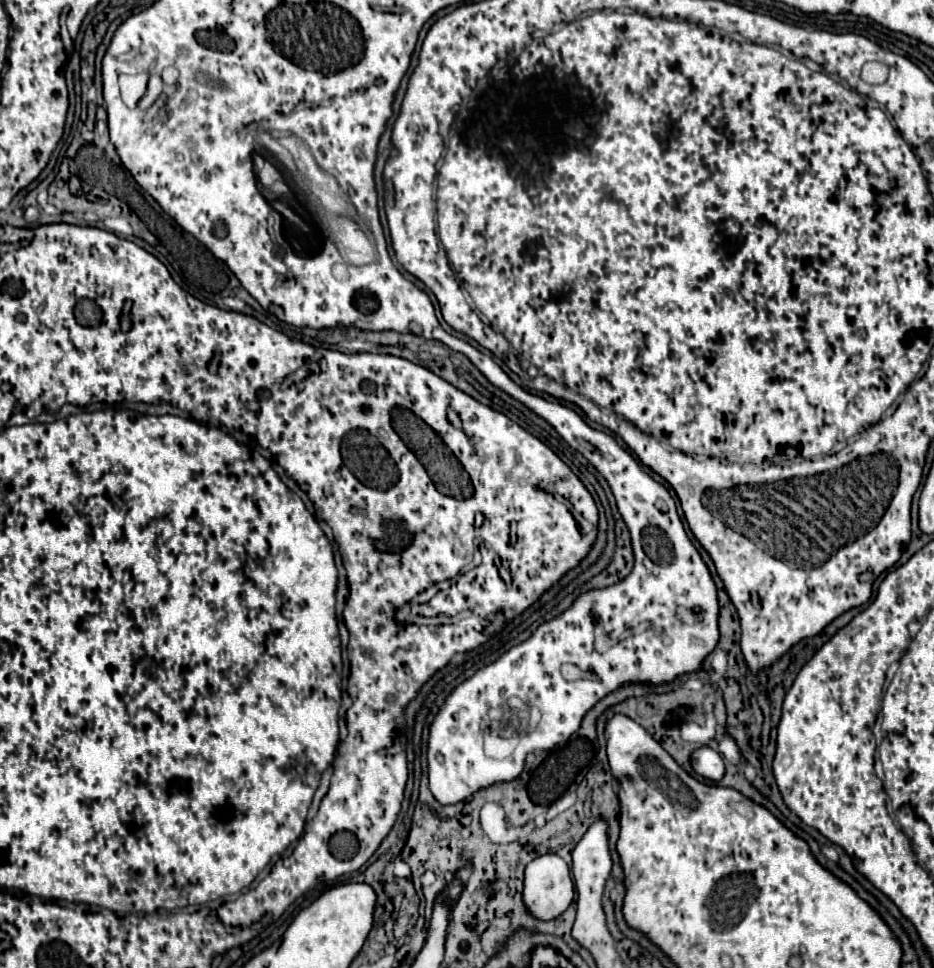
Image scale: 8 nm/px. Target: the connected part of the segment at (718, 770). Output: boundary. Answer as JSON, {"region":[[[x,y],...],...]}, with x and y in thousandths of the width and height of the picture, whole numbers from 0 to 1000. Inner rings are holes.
{"region":[[[753,771],[748,775],[744,775],[744,795],[761,806],[761,808],[770,808],[776,800],[776,791],[774,791],[774,783],[768,775],[759,773],[759,771]]]}

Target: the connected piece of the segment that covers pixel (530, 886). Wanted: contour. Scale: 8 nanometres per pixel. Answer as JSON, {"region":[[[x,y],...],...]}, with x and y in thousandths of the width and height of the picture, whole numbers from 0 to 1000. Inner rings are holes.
{"region":[[[581,882],[564,893],[562,911],[560,911],[560,934],[569,946],[575,950],[594,950],[601,946],[613,930],[613,909],[603,886],[596,882]]]}

